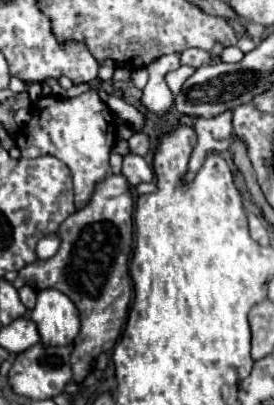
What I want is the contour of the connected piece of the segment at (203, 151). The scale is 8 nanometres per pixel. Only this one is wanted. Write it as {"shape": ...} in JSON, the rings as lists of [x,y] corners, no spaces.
{"shape":[[[227,111],[213,119],[195,119],[195,131],[197,131],[199,143],[191,155],[187,179],[193,179],[195,171],[201,167],[205,155],[229,150],[233,141],[232,113]]]}

